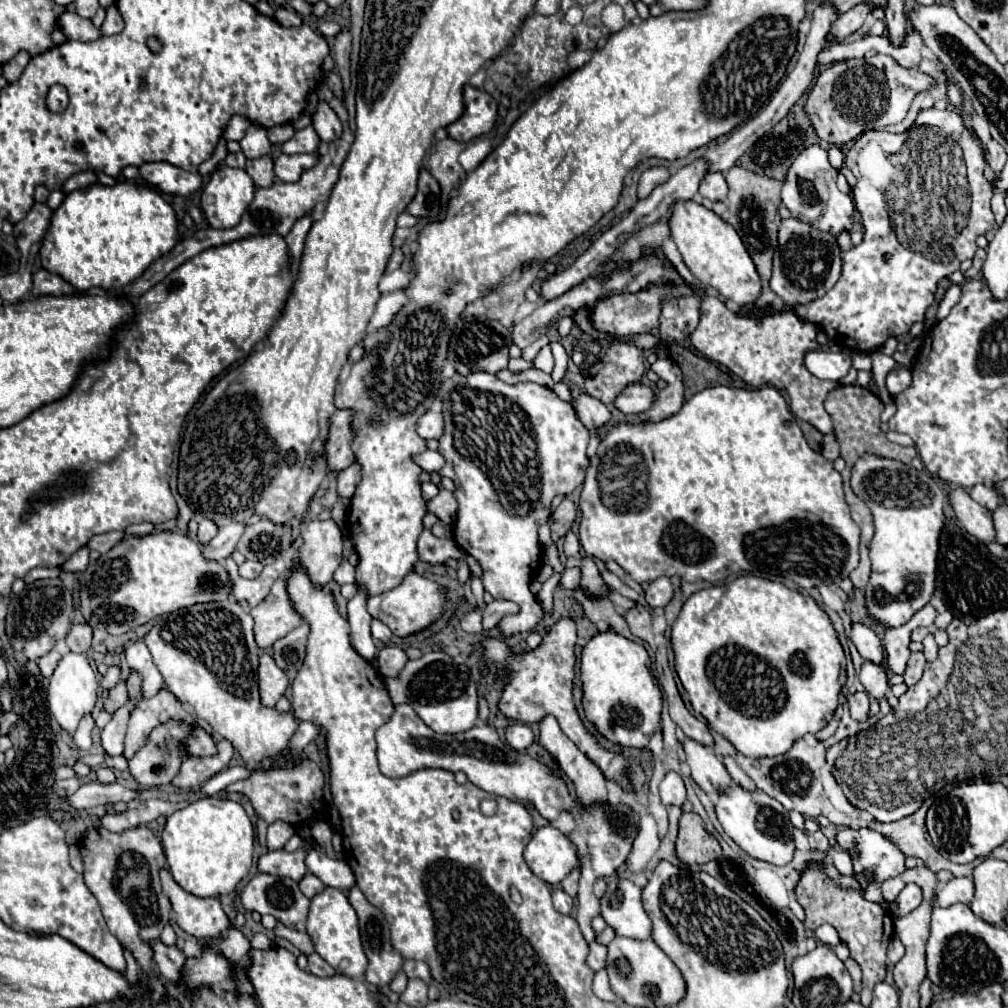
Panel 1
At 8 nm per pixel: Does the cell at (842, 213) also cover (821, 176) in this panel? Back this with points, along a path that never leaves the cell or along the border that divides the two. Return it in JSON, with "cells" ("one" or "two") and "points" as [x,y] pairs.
{"cells":"one","points":[[832,187]]}

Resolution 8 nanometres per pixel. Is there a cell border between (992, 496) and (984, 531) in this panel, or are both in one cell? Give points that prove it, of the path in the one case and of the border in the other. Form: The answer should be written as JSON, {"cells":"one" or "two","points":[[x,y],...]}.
{"cells":"two","points":[[968,489],[970,497],[974,501],[977,501],[980,505],[993,512]]}

